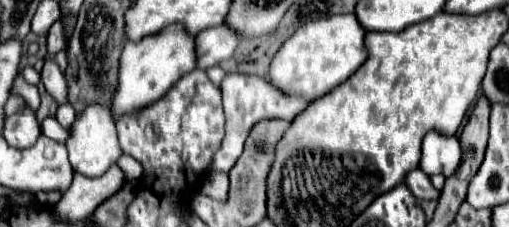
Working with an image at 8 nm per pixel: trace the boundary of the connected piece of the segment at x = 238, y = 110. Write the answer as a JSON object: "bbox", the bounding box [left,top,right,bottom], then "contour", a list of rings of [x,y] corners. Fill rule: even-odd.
{"bbox":[207,74,309,172],"contour":[[[227,74],[221,82],[221,94],[225,112],[225,138],[221,142],[221,148],[213,154],[207,172],[229,172],[243,152],[243,144],[247,140],[249,130],[257,122],[267,118],[283,118],[287,122],[293,122],[309,106],[309,100],[305,100],[303,96],[289,96],[277,86],[273,86],[271,80],[251,74]]]}

